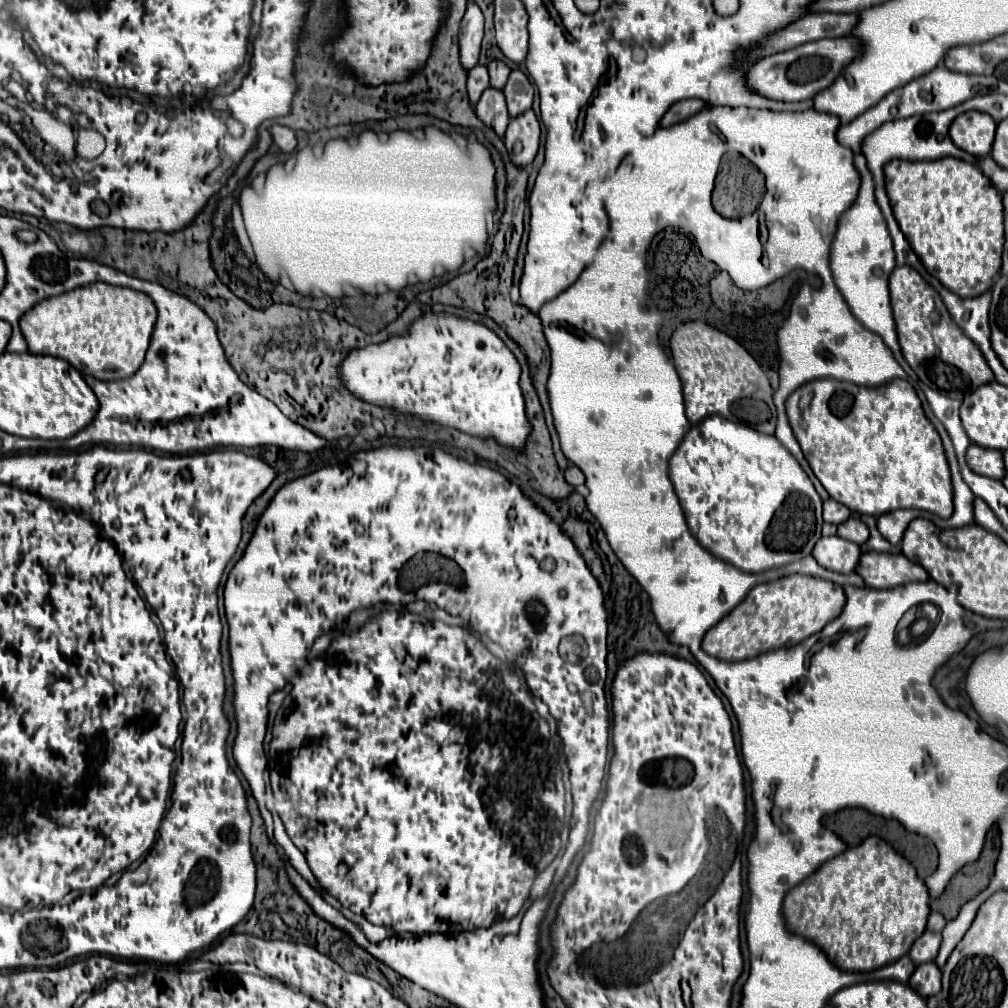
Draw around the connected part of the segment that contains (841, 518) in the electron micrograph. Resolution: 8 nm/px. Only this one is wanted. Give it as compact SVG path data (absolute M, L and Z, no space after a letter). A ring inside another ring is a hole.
M826 500L824 502L824 520L830 524L842 524L850 518L850 510L842 504L838 504L836 500Z

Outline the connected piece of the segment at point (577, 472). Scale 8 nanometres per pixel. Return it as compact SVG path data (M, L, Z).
M568 466L566 468L566 480L572 484L572 486L580 486L580 484L584 484L586 480L584 480L584 474L582 474L582 470L578 468L578 466Z

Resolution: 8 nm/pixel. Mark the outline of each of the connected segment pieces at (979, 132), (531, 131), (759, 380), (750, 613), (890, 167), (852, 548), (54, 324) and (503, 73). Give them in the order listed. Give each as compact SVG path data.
M978 110L964 112L950 126L952 142L974 156L986 156L992 150L994 134L996 122L992 120L992 116Z
M526 110L524 114L510 120L504 142L514 164L528 166L534 160L540 146L540 122L534 110Z
M686 322L674 330L670 350L672 362L684 386L686 418L692 426L716 414L726 420L746 424L762 434L774 434L776 406L772 402L768 376L734 338L704 322Z
M790 574L776 582L754 586L738 608L724 616L714 628L710 628L710 632L706 632L706 644L702 640L702 648L706 654L726 662L754 658L768 650L788 648L820 632L842 612L844 604L846 596L842 586L814 576Z
M942 158L934 162L892 160L886 164L886 192L904 236L934 278L964 298L980 296L990 290L996 274L1002 268L1004 206L1000 192L994 188L994 184L990 184L980 168L958 158Z
M838 536L820 538L814 546L814 558L820 566L840 572L840 574L852 574L860 560L860 546L848 540L842 540Z
M94 282L38 302L20 320L28 350L70 362L84 376L98 380L130 378L144 362L156 324L156 306L148 294L132 288Z
M492 60L488 64L488 72L490 72L490 86L502 88L502 84L506 84L506 76L510 74L510 68L502 60Z

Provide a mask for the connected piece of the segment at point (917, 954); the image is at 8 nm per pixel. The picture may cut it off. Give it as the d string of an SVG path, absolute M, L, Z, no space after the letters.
M926 930L910 948L910 958L914 960L914 964L924 964L924 962L930 962L936 958L938 950L940 950L940 944L942 944L942 936L938 932L930 932Z

